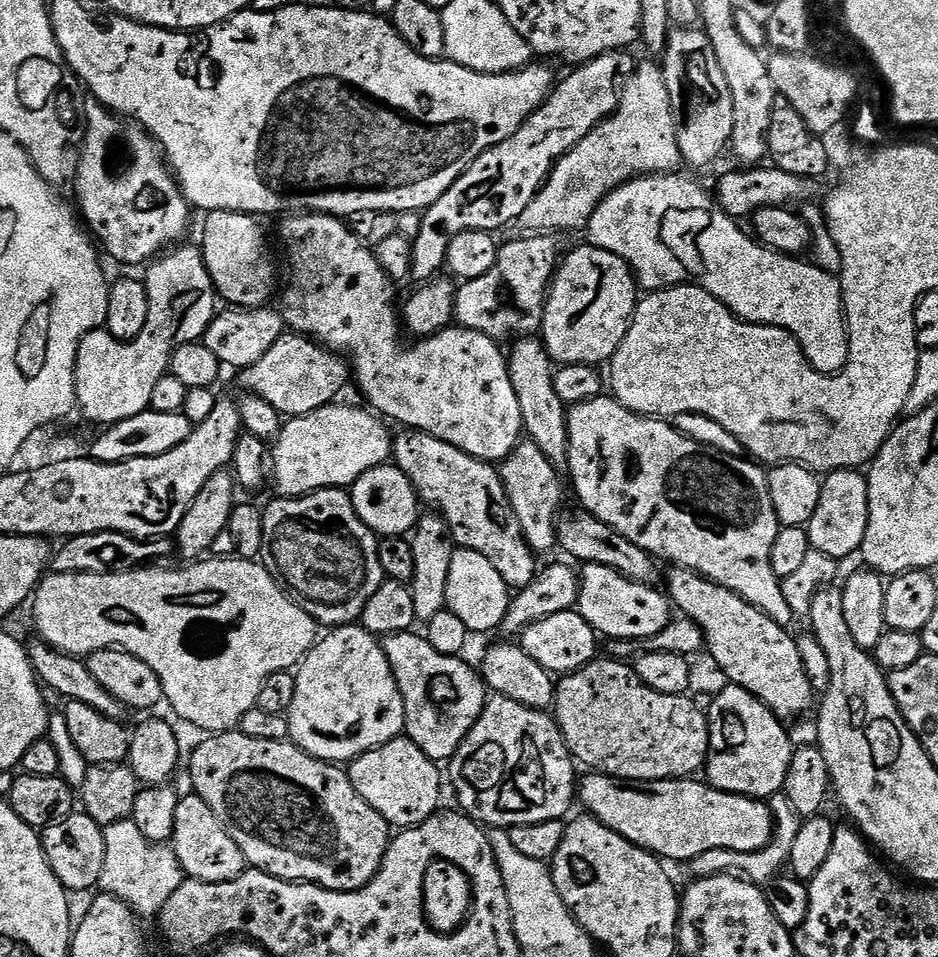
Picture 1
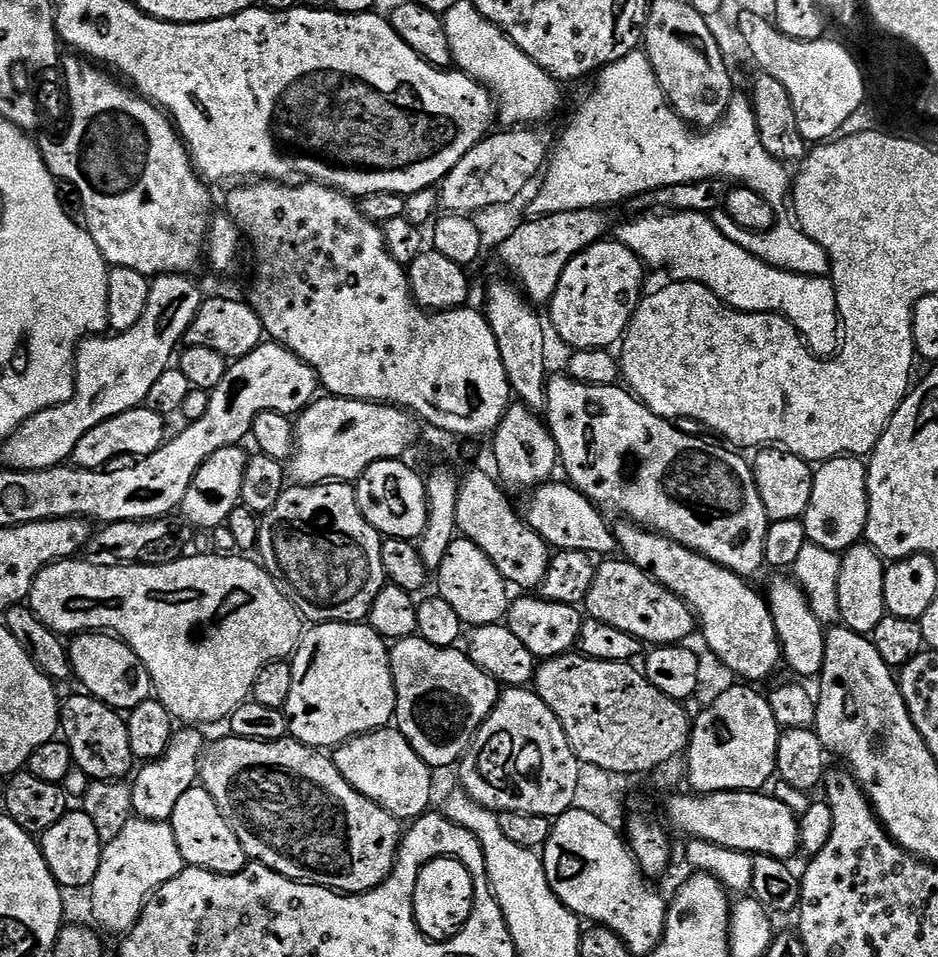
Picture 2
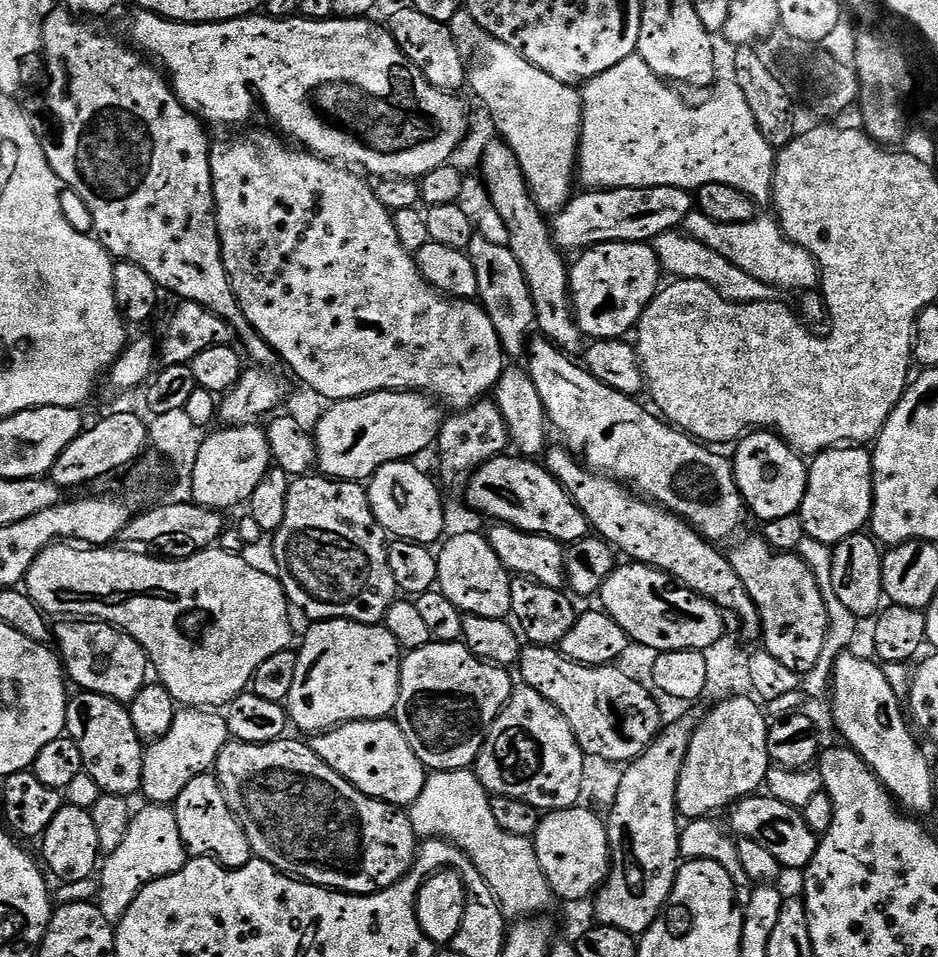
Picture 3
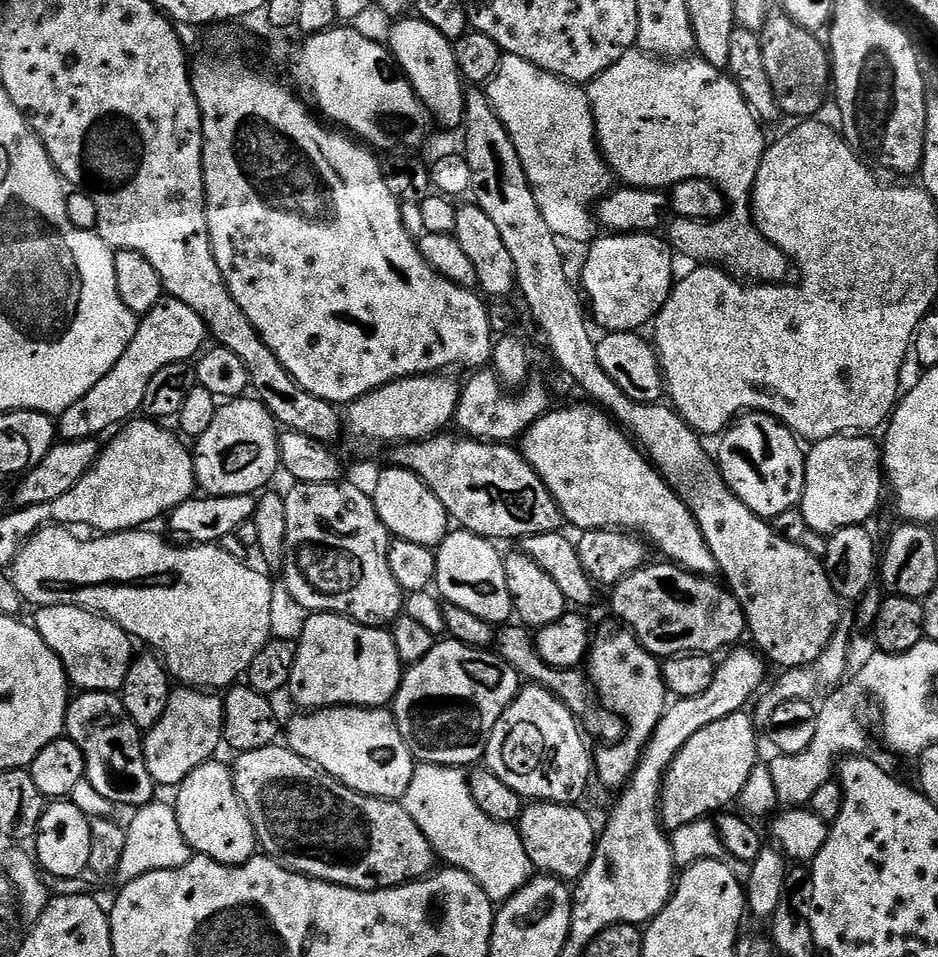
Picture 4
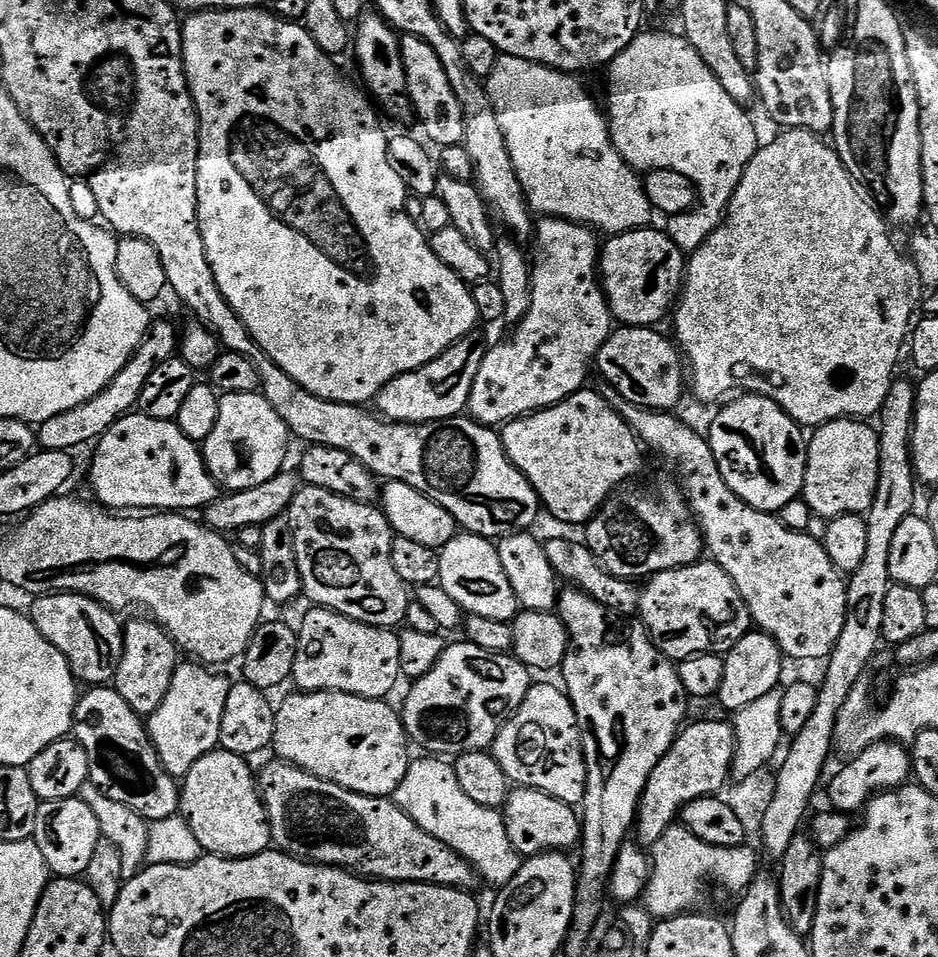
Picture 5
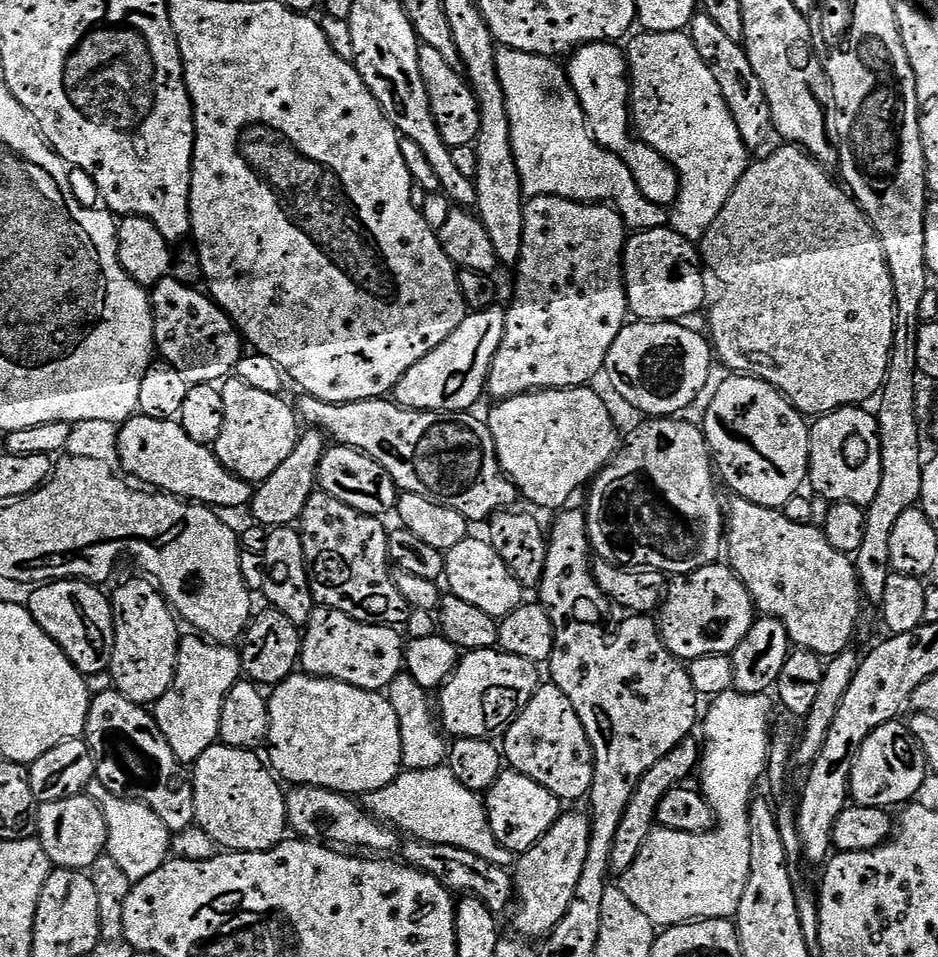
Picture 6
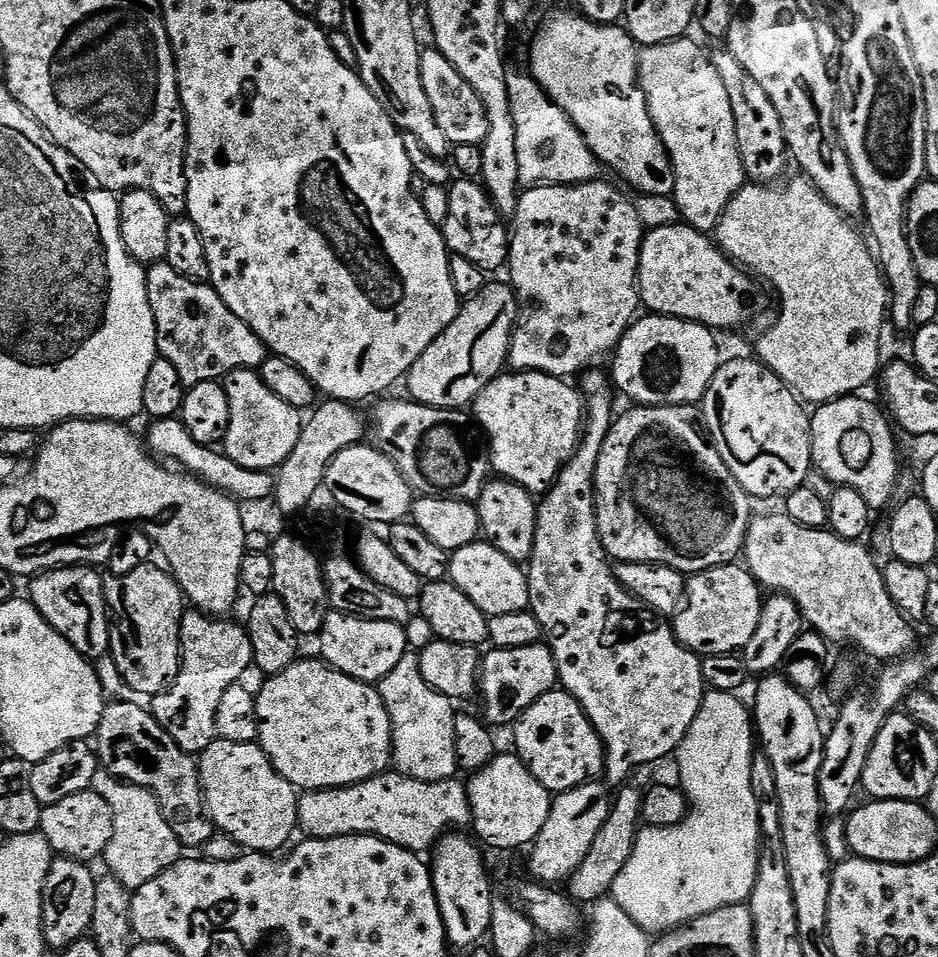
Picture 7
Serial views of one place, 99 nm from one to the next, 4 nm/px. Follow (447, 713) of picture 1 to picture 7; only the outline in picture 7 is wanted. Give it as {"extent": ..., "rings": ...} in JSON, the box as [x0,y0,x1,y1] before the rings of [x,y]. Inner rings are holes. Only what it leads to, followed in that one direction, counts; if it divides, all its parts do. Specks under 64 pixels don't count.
{"extent":[478,643,557,725],"rings":[[[547,643],[531,644],[521,648],[497,648],[483,657],[478,677],[478,696],[484,699],[483,719],[489,725],[515,725],[520,715],[529,708],[542,694],[557,687],[556,663],[552,649]]]}

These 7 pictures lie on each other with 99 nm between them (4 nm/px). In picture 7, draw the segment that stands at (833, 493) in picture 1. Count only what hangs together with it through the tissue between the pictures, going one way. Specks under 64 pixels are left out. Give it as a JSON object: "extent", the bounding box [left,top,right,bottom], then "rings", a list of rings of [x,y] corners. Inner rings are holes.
{"extent":[811,396,896,510],"rings":[[[844,396],[819,405],[811,413],[812,463],[815,471],[820,471],[832,486],[854,489],[872,510],[878,510],[887,506],[896,484],[896,440],[885,409],[862,397]]]}

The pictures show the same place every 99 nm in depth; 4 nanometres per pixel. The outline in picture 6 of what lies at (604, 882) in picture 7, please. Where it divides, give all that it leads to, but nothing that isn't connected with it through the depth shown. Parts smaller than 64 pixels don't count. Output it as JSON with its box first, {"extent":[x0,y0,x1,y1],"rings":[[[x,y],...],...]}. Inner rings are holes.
{"extent":[610,738,702,874],"rings":[[[692,738],[682,741],[674,750],[670,750],[670,754],[666,754],[658,762],[654,762],[654,766],[650,766],[650,770],[646,770],[646,774],[642,774],[634,794],[630,794],[626,814],[622,814],[622,822],[618,822],[618,834],[614,834],[614,846],[610,850],[610,869],[613,873],[622,874],[626,870],[630,870],[634,858],[638,858],[646,838],[656,824],[658,802],[662,802],[662,798],[666,798],[666,794],[672,788],[687,781],[684,779],[691,772],[693,775],[697,771],[702,748],[697,741],[696,744],[694,741],[695,739]]]}

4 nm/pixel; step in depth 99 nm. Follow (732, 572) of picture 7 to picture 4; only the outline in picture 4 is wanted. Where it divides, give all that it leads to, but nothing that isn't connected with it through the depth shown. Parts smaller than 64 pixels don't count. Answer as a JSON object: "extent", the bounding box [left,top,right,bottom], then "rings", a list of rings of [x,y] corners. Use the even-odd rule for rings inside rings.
{"extent":[611,562,746,658],"rings":[[[671,562],[649,563],[629,574],[625,580],[611,589],[612,612],[627,626],[646,651],[657,658],[683,656],[685,654],[716,654],[719,648],[731,649],[739,645],[746,636],[746,617],[740,599],[732,595],[723,583],[715,584],[715,579],[685,572]]]}

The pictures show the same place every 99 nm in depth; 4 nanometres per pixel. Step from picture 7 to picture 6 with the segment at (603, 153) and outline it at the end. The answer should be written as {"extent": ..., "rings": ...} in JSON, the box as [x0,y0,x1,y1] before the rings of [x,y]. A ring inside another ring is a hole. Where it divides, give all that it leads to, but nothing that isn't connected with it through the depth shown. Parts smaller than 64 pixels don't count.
{"extent":[566,42,680,209],"rings":[[[612,42],[582,44],[571,53],[570,59],[566,64],[568,80],[588,120],[592,137],[634,174],[634,182],[638,182],[638,190],[642,190],[646,199],[663,209],[675,205],[680,196],[680,176],[666,157],[634,135],[630,115],[632,85],[625,49]]]}

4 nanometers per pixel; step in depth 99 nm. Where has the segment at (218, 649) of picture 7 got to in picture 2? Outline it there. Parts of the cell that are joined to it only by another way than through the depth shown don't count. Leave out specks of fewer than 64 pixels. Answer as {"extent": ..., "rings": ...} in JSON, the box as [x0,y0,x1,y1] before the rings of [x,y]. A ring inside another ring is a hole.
{"extent":[131,726,206,821],"rings":[[[184,726],[173,731],[167,750],[157,760],[147,761],[141,767],[144,769],[131,777],[132,811],[139,819],[171,821],[174,806],[178,806],[178,798],[182,798],[186,790],[197,787],[200,757],[203,756],[206,747],[206,739],[204,740],[200,732],[203,731],[192,726]]]}

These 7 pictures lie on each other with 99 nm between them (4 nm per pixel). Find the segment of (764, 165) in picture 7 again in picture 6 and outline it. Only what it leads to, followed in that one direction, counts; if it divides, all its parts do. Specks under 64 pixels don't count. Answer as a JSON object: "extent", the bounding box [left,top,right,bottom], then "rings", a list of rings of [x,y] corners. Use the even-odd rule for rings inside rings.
{"extent":[690,11,781,158],"rings":[[[697,11],[690,25],[690,35],[698,54],[702,54],[702,62],[710,66],[710,74],[714,74],[714,82],[718,82],[718,90],[722,90],[722,98],[726,98],[726,106],[734,118],[734,126],[738,126],[738,134],[742,134],[742,142],[753,157],[763,158],[774,154],[781,143],[778,130],[770,114],[770,102],[766,102],[766,90],[762,90],[762,82],[758,82],[758,74],[754,74],[754,66],[750,66],[750,58],[744,52],[743,43],[730,38],[710,18],[707,12]]]}

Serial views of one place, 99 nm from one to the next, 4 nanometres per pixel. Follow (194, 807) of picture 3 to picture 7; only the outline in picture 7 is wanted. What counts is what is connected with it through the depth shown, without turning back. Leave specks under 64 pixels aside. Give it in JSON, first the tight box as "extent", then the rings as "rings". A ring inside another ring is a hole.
{"extent":[199,739,298,854],"rings":[[[215,739],[209,748],[199,753],[200,787],[204,790],[204,807],[212,823],[223,835],[229,836],[241,849],[256,854],[276,854],[298,828],[298,792],[270,762],[259,743],[226,742]]]}

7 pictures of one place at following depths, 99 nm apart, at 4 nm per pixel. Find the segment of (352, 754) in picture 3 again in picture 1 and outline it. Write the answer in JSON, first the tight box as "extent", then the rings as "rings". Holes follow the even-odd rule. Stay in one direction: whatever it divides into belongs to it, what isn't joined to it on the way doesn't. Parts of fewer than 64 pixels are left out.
{"extent":[346,738,442,830],"rings":[[[397,738],[357,756],[347,765],[346,771],[360,797],[378,810],[389,825],[403,830],[428,820],[441,807],[442,772],[436,768],[439,768],[437,761],[422,754],[413,740]]]}

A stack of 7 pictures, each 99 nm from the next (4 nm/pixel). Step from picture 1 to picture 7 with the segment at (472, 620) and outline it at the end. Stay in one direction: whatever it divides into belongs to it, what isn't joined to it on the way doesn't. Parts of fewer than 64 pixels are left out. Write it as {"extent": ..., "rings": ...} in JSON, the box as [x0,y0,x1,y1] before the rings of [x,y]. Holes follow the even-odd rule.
{"extent":[448,542,528,616],"rings":[[[477,542],[470,546],[462,546],[451,553],[448,576],[452,583],[458,586],[458,590],[462,590],[462,594],[466,594],[466,598],[470,598],[470,602],[474,602],[474,606],[478,606],[478,610],[482,610],[487,616],[514,614],[528,608],[528,577],[525,569],[517,561],[506,558],[506,554],[502,554],[502,550],[498,550],[493,544]]]}

